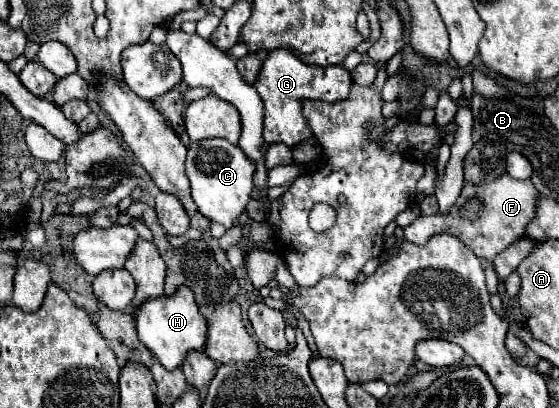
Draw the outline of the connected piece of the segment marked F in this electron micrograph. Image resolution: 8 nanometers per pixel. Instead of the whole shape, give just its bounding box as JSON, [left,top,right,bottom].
[403,173,539,261]

